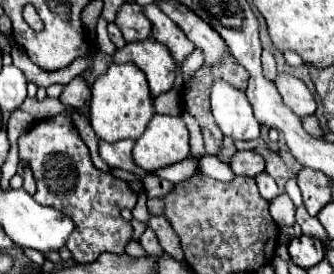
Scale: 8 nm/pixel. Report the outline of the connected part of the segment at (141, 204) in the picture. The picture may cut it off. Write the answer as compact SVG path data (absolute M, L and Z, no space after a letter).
M140 191L138 203L136 203L136 207L132 209L132 215L134 215L134 219L138 219L138 221L142 221L142 223L146 223L146 219L150 217L150 213L148 213L148 207L146 207L146 201L148 201L146 193L144 193L144 191Z

